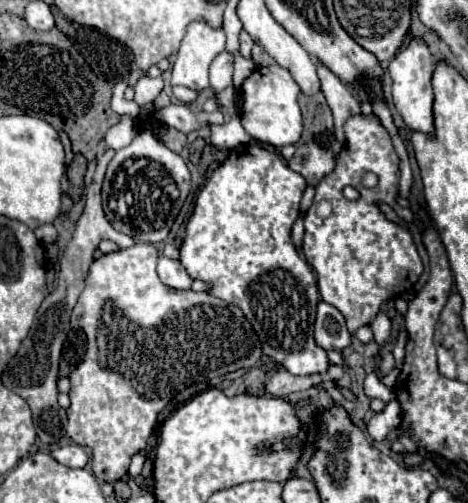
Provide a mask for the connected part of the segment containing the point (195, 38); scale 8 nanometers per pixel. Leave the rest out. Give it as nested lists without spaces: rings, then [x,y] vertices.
[[[190,22],[188,32],[172,66],[170,84],[182,84],[192,90],[208,88],[210,62],[224,52],[226,34],[222,28],[206,26],[206,22]]]

